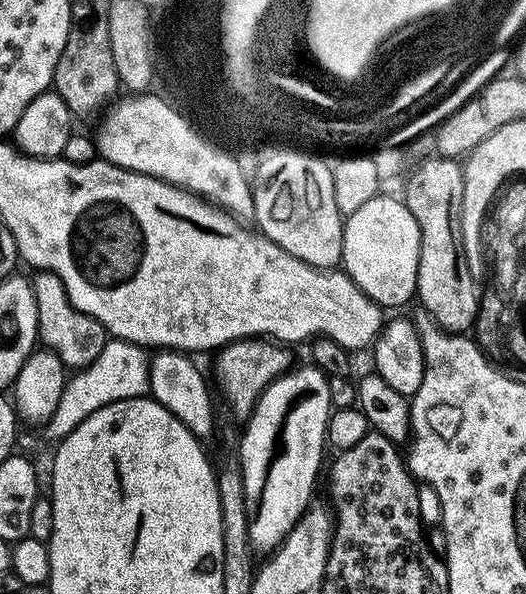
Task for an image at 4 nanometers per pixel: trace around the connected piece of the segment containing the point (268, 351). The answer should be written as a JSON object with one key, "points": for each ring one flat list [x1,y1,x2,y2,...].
{"points":[[267,337,237,339,215,352,216,383,224,394,226,402,232,406,234,414,240,421,247,420,260,399,260,394,274,382,279,375,284,375,293,366,294,360,287,346,281,345]]}

